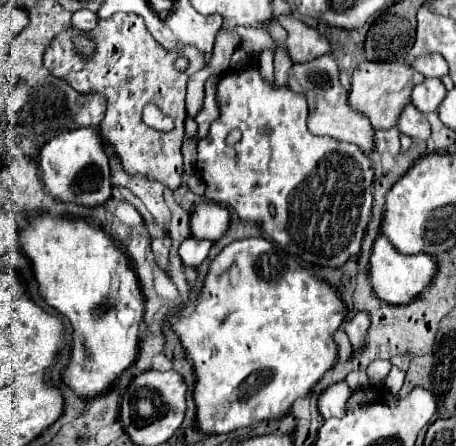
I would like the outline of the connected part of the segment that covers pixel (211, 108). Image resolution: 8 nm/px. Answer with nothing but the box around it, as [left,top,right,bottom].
[196,75,220,139]

